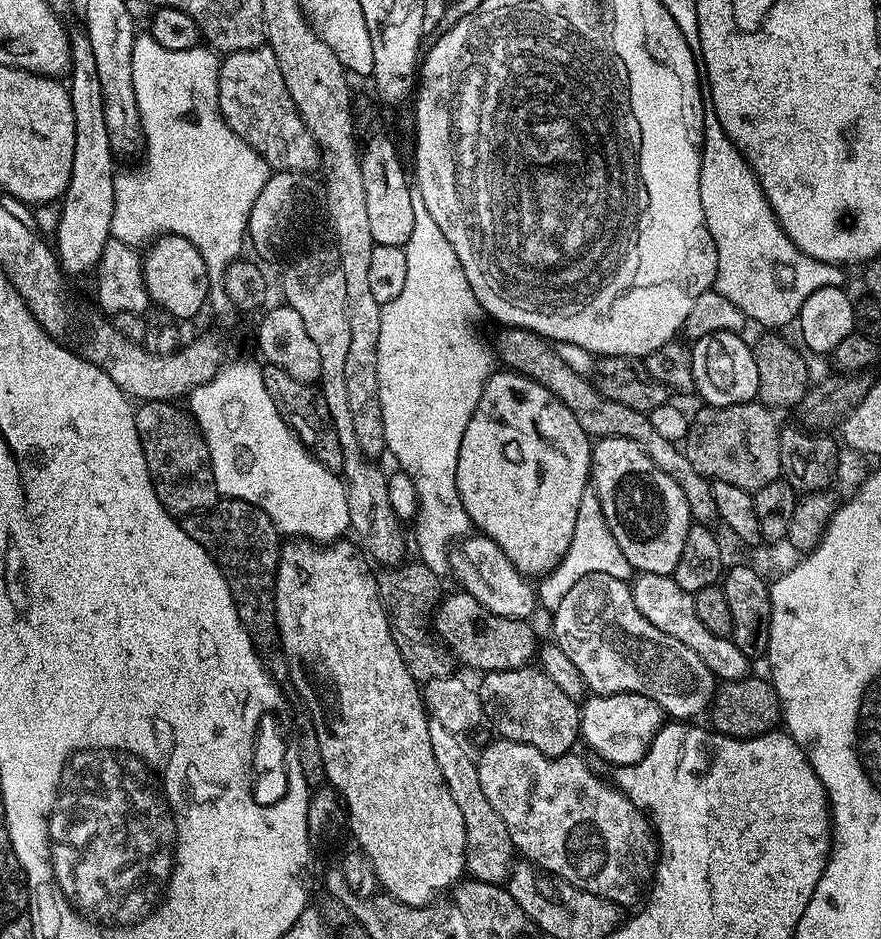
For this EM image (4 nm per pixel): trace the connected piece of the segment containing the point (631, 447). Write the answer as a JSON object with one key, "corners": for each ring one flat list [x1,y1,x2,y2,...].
{"corners":[[601,436,592,446,590,484,596,489,602,514,606,514,606,526,610,526,610,534,622,546,622,554,626,554,632,569,637,573,672,575,678,558,682,558,688,529,694,523,678,482,670,474,662,474,633,440]]}

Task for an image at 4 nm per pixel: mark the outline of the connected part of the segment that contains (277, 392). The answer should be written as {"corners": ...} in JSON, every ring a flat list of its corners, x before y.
{"corners":[[269,363,263,365,262,382,266,382,266,391,270,394,270,398,274,398,274,406,278,406,278,414,282,414,292,433,302,441,309,454,319,464,326,466,326,470,337,474,343,473,342,446,338,446,338,430,330,418,330,410,326,410,326,402,319,391,313,385,303,384,290,378,286,370]]}

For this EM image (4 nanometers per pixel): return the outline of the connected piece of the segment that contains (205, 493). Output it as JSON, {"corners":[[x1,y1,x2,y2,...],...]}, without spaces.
{"corners":[[150,400,135,409,138,438,150,470,150,478,162,506,177,518,203,513,218,499,208,447,200,429,183,407,172,402]]}

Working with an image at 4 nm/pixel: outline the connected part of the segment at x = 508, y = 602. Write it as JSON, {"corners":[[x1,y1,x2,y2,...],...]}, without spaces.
{"corners":[[472,534,459,545,460,552,453,551,450,556,450,572,461,589,478,598,478,602,486,610,511,620,523,620,531,617,532,611,538,608,538,592,533,581,518,571,498,550,498,546,489,536]]}

